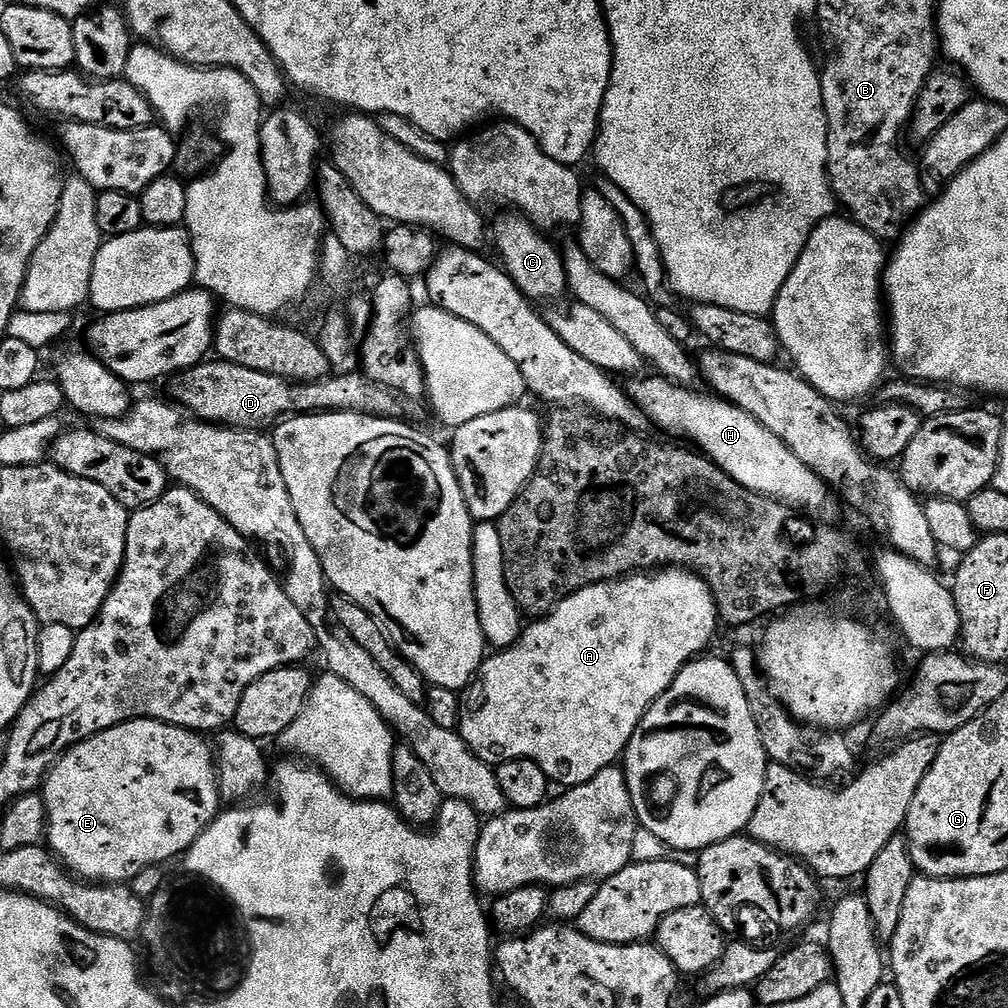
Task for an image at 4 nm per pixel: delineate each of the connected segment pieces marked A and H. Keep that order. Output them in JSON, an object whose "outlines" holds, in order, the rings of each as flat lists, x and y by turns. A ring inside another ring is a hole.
{"outlines":[[[662,568,649,571,647,574,633,574,619,580,607,580,594,586,586,586,574,594,570,594,559,604,555,612,549,612,547,616,537,619,523,629,520,639,515,644,503,650,491,653,481,664,471,684,463,689,460,696,460,737,470,746,470,750,479,760,485,760,487,764,497,765,504,760,533,760,548,775,553,785,564,784,565,789,577,788,579,784,590,782,602,770,613,767,623,757,624,748,630,742,634,730,638,730,638,722,650,710,650,706,661,694,678,678,681,672,691,660,697,659,700,652,712,640,718,625,718,613,716,603,712,597,712,589,705,580,683,568]],[[659,374,652,375,645,380,634,381,626,388,636,407,651,423,653,420,658,427,668,432,689,436,693,440,691,443,703,455,746,490,769,496,780,504,805,513,820,512,827,506,830,489,824,479,814,474,814,470,810,470,810,466,806,466,806,462,802,462,802,458,798,458,798,454,794,454,794,450,790,450,782,438,766,430,766,426,758,423,749,412,715,394,692,392,696,390,673,384]]]}

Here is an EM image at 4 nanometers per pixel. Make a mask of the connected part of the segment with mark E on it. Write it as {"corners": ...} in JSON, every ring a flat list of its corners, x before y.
{"corners":[[128,720,125,724,114,726,105,732,99,732,69,748,51,768,48,769,42,785,44,805,48,811,46,844,57,860,77,877,89,882,106,884,123,884,131,882,143,868,154,868,167,865,167,860,175,856,183,857,194,841,203,834,216,819,222,808,220,798,220,782,216,770,213,749,203,735,191,732,189,728,180,728,177,724,164,724,160,720]]}

